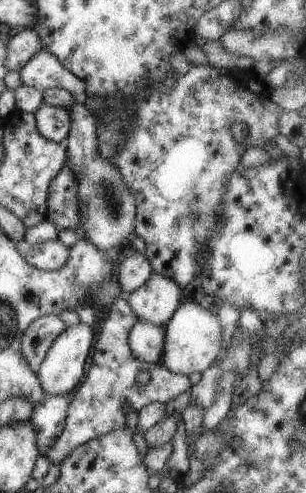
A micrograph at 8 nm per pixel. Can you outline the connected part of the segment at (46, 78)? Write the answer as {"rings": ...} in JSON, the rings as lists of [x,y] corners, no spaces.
{"rings":[[[41,48],[18,70],[23,85],[42,91],[63,89],[77,99],[84,97],[84,83],[68,73],[61,63]]]}

